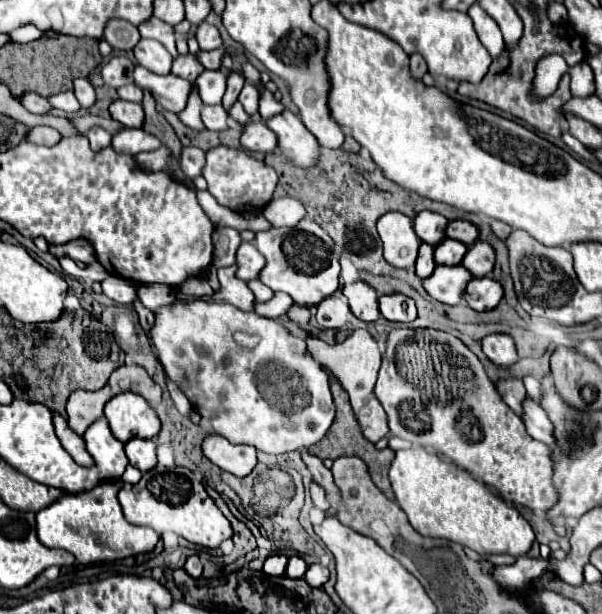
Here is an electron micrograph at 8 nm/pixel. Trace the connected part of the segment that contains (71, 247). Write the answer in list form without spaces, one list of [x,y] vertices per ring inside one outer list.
[[[77,239],[77,241],[69,241],[65,245],[51,245],[49,247],[49,255],[53,255],[55,259],[61,257],[71,257],[73,261],[83,261],[85,265],[95,261],[93,255],[93,247],[89,247],[89,243],[85,243],[85,239]]]

